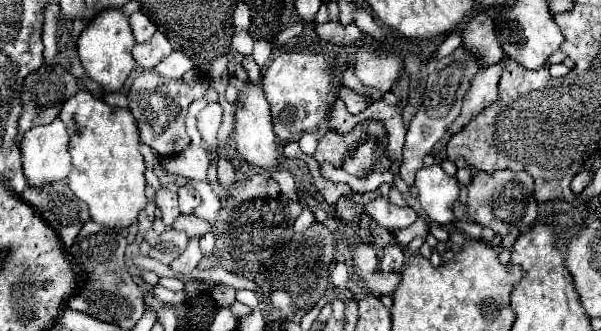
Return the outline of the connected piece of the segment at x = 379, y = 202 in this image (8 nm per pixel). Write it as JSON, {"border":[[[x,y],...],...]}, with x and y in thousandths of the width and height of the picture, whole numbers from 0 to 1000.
{"border":[[[627,595],[617,613],[611,613],[607,650],[614,650],[631,686],[644,692],[647,704],[674,692],[694,662],[694,650],[684,625],[664,625],[664,619],[651,613],[647,595]]]}

